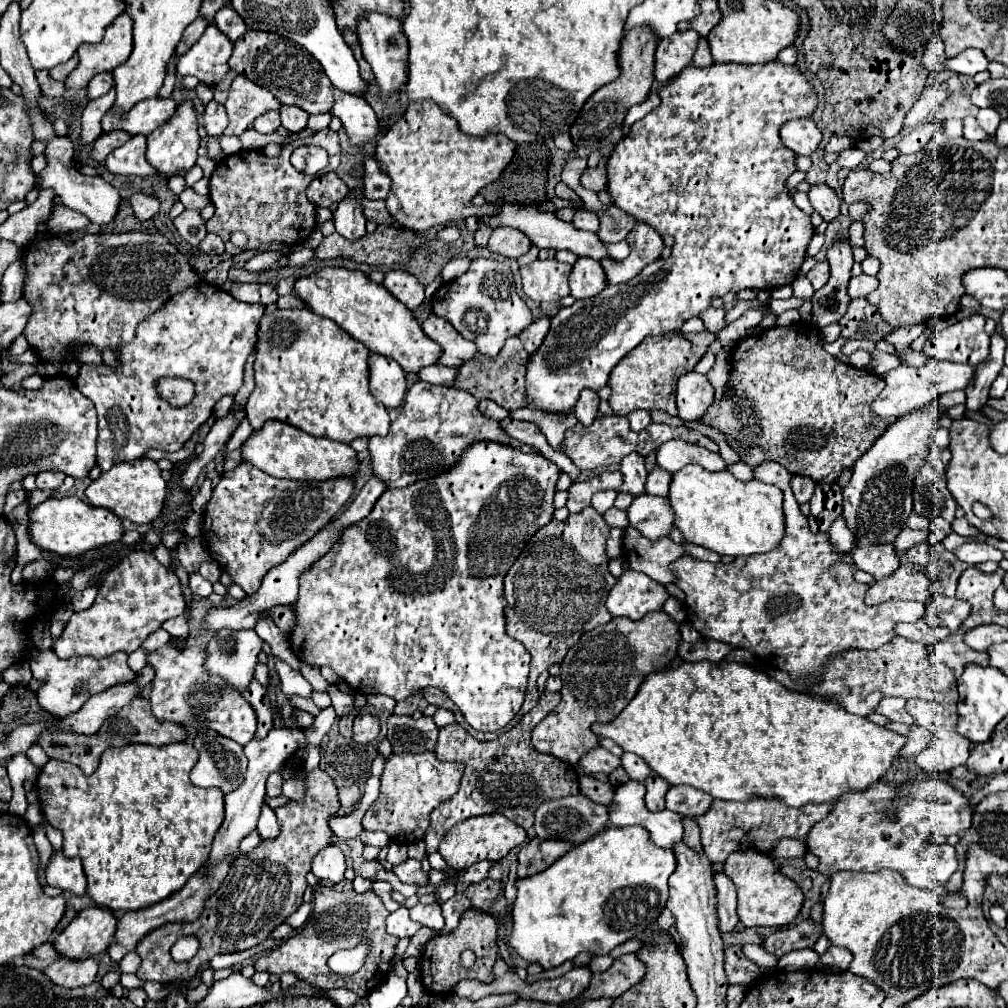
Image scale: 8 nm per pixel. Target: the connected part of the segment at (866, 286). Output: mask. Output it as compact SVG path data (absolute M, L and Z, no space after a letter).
M866 274L852 276L848 282L848 294L850 294L850 298L864 298L876 286L878 286L878 280L874 276L866 276Z

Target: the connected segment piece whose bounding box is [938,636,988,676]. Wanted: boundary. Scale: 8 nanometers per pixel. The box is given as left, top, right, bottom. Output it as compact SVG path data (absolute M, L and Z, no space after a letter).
M954 636L954 638L948 638L948 640L940 642L938 648L946 648L942 652L942 662L948 668L952 668L956 676L962 674L962 670L964 670L964 666L968 662L978 664L978 666L988 666L988 654L986 652L976 652L976 650L968 648L966 644L962 644L960 636Z

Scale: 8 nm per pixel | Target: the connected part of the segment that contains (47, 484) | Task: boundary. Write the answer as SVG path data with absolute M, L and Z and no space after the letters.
M48 470L48 472L40 472L36 476L36 488L44 490L44 492L52 492L54 488L58 488L64 482L66 474L64 472L56 472L56 470Z

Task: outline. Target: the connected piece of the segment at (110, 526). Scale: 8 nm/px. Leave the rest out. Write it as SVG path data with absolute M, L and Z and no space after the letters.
M50 496L48 500L44 500L42 504L30 510L28 522L30 522L28 526L30 538L36 546L54 554L64 554L64 556L76 556L90 548L118 542L124 532L120 518L116 518L110 510L94 508L78 500L76 496L62 496L62 498Z

